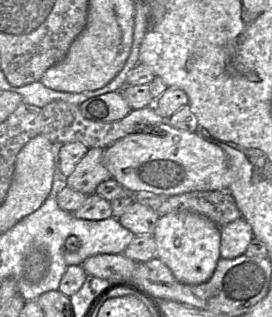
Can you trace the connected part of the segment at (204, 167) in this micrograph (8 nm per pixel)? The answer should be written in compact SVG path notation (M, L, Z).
M168 121L142 128L109 145L104 151L104 164L112 178L128 191L172 196L192 191L226 191L230 184L224 150L196 132L174 128Z

